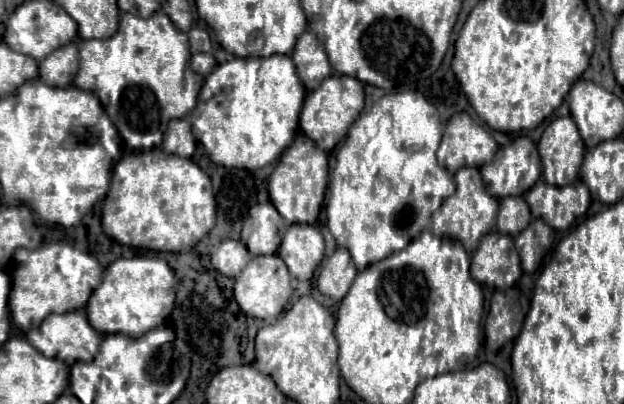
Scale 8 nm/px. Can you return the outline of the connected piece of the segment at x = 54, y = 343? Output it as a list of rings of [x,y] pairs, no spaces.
[[[74,310],[74,312],[66,312],[66,314],[50,314],[38,328],[30,330],[26,334],[28,342],[38,348],[46,358],[58,358],[62,362],[66,362],[68,366],[72,366],[74,362],[90,362],[94,360],[98,346],[102,342],[102,334],[96,332],[86,318],[84,310]]]

